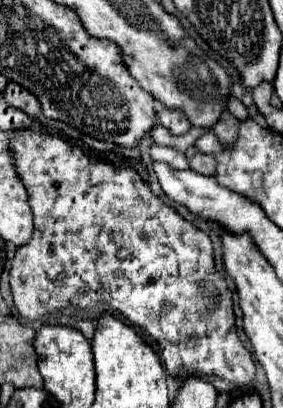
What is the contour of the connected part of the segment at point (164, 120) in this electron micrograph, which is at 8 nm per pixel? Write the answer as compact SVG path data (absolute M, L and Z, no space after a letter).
M158 107L156 109L158 123L164 125L172 135L184 135L191 129L191 124L186 115L180 109L168 109L168 107Z

